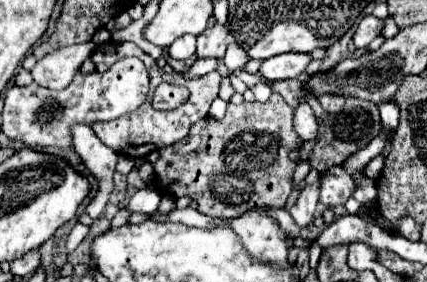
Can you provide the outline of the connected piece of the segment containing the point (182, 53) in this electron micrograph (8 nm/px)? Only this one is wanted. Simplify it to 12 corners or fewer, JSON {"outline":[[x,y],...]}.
{"outline":[[182,35],[168,47],[168,55],[180,61],[196,53],[196,37]]}

